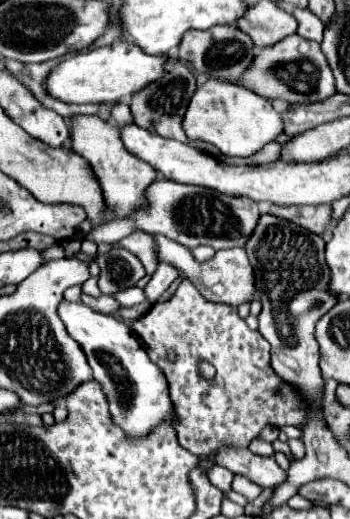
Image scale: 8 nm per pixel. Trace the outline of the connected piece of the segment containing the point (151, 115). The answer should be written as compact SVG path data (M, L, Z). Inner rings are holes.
M166 56L164 76L132 94L130 110L132 110L134 124L155 134L160 134L164 138L188 142L188 138L182 130L182 116L186 112L186 106L188 106L194 90L196 90L196 78L194 78L192 70L186 66L186 62L180 60L178 56Z

